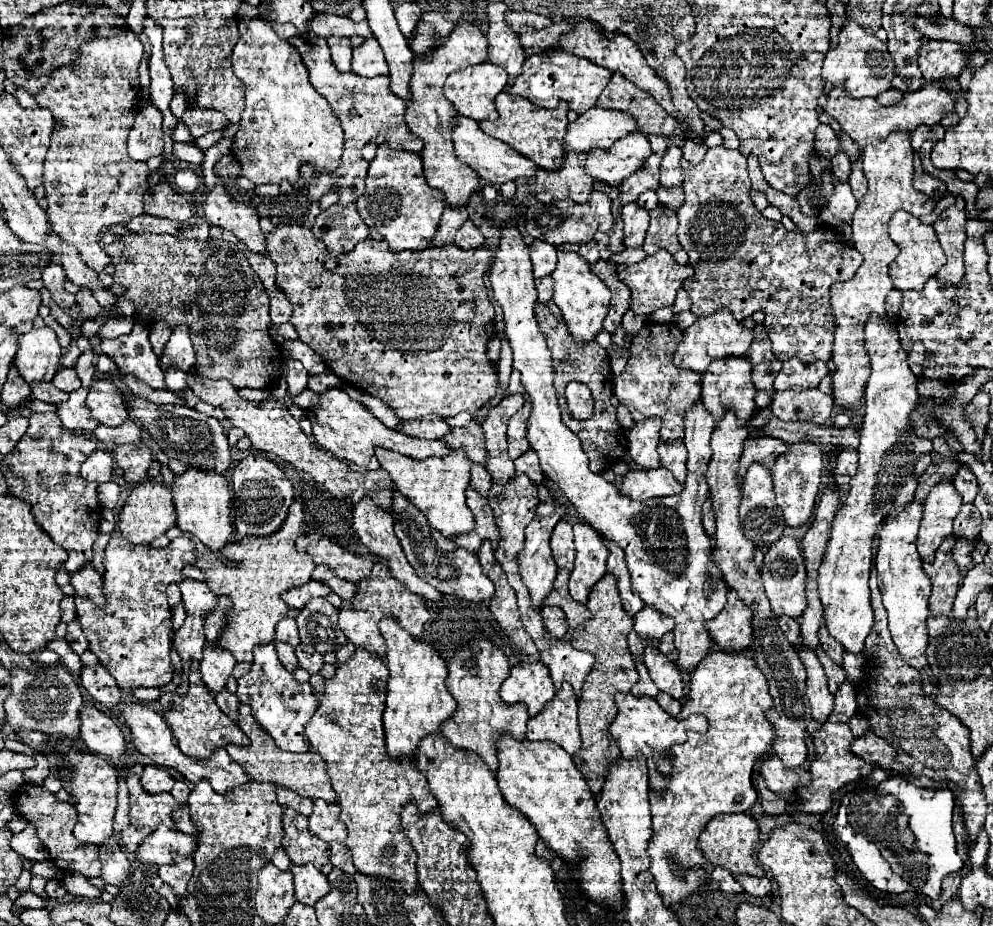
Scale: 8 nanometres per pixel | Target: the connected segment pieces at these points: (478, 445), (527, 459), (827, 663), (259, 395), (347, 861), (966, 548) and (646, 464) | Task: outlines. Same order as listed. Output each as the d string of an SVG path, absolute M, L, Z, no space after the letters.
M470 422L466 428L450 430L450 432L442 438L442 442L453 450L463 446L468 458L474 463L484 466L486 460L488 460L484 443L484 430L478 422Z
M528 450L528 452L526 452L522 458L518 458L514 464L516 464L516 474L526 474L528 478L536 480L538 484L542 482L544 472L542 472L542 468L540 468L540 462L538 462L538 456L534 454L534 450Z
M818 646L816 648L816 654L818 654L818 658L820 658L820 662L822 662L822 666L824 666L824 672L826 672L826 680L828 680L828 690L834 694L838 688L840 688L840 684L844 682L844 678L846 678L846 674L844 674L844 668L842 666L838 666L824 650L822 650L822 646Z
M244 388L244 390L240 390L240 396L246 398L246 400L262 402L262 400L270 398L270 390L268 390L268 388L264 388L264 390L248 390L248 388Z
M332 842L332 844L330 844L330 852L332 852L332 856L330 856L332 866L336 866L336 868L340 868L340 870L346 870L348 874L354 874L354 872L356 872L356 868L354 868L354 864L352 864L352 858L350 858L350 850L348 850L344 844Z
M960 538L956 542L956 546L954 546L954 560L956 560L956 564L958 564L958 568L962 572L966 572L966 570L970 570L970 566L974 566L972 550L974 550L974 542L964 540L964 538Z
M650 418L628 430L628 452L640 468L658 468L660 458L656 446L660 442L660 420Z

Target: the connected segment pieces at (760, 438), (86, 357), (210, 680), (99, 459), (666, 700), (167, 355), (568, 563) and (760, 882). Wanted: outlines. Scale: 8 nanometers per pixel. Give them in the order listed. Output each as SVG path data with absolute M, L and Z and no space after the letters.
M764 434L750 436L744 442L744 454L740 458L740 482L744 480L744 474L750 464L762 464L766 468L772 468L774 460L786 452L790 452L790 444L778 438L770 438Z
M90 348L90 350L82 352L82 356L78 360L78 366L76 366L76 374L82 380L82 386L86 386L86 388L90 388L92 382L94 382L94 364L92 364L92 360L94 360L94 350Z
M214 646L204 648L204 660L200 662L200 672L204 684L212 694L218 694L226 686L226 680L230 678L234 666L236 666L234 656L226 654L226 650L218 650Z
M96 450L84 464L82 464L82 478L90 480L90 482L108 482L112 478L114 472L114 458L104 452L104 450Z
M660 692L658 696L656 696L656 700L658 700L658 704L670 714L670 716L678 716L680 714L680 710L682 710L682 706L680 706L680 702L678 700L674 700L672 696L668 696L666 692Z
M176 326L168 344L166 344L166 350L164 350L164 356L162 356L164 364L168 366L176 366L180 370L190 370L196 362L196 352L192 348L192 340L190 340L190 328L188 326Z
M564 520L558 522L558 526L552 532L552 556L556 560L558 568L572 570L574 566L574 540L572 540L572 526Z
M740 874L736 876L736 882L742 884L744 892L752 894L752 896L766 896L772 888L770 880L764 876L764 878L754 878L754 876L746 876L746 874Z

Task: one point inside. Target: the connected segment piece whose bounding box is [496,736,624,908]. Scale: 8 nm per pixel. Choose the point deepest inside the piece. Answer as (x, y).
(538, 778)

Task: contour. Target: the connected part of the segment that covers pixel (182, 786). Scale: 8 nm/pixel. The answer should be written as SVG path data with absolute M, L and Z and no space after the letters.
M176 782L174 788L170 790L170 794L172 794L178 802L186 804L186 802L188 802L188 794L190 794L190 790L192 790L190 784L186 784L186 782Z

